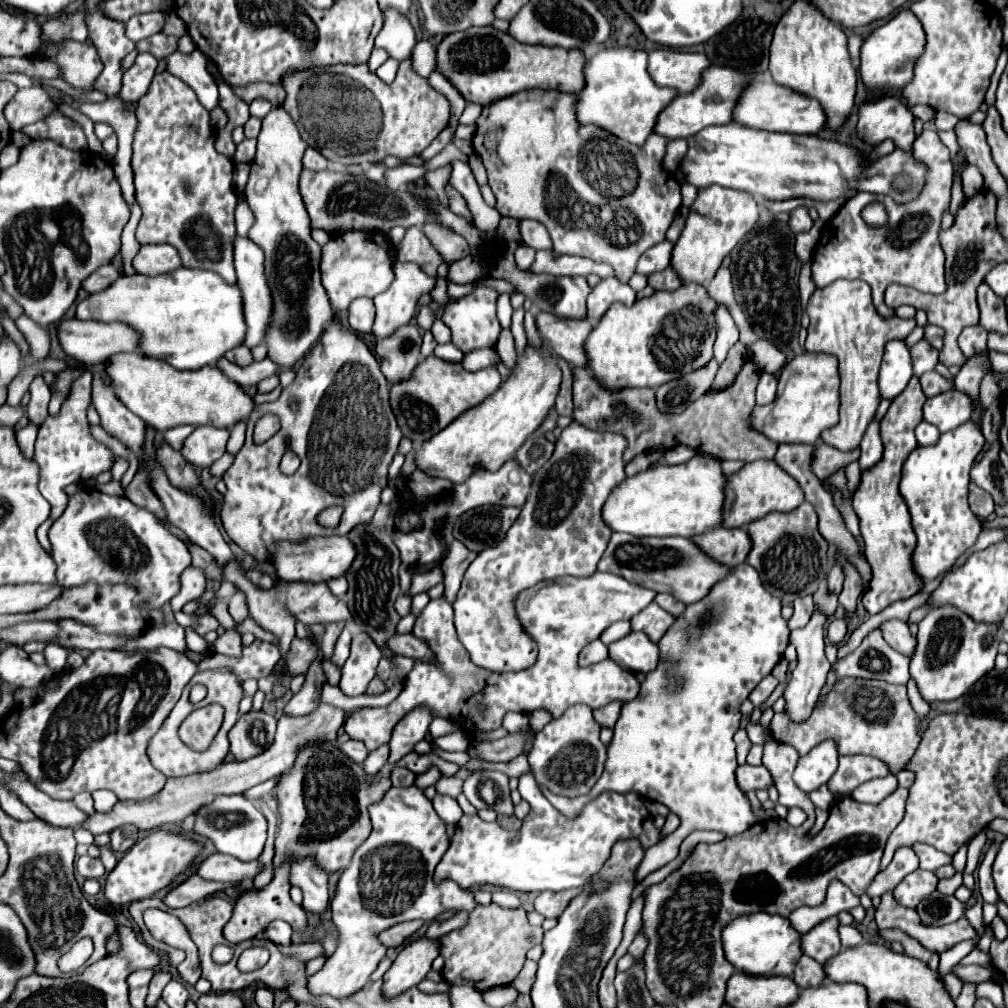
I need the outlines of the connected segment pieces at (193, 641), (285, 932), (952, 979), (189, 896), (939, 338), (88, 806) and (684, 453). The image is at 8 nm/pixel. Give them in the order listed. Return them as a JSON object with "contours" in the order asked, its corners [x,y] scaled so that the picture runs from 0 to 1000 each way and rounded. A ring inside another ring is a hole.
{"contours":[[[[187,623],[187,643],[188,643],[190,647],[200,647],[200,645],[206,643],[204,635],[198,633],[198,631],[192,627],[192,623]]],[[[272,913],[272,915],[268,915],[266,917],[266,921],[264,921],[264,931],[268,933],[268,935],[272,935],[272,937],[280,937],[280,938],[286,938],[290,933],[290,921],[288,921],[288,917],[284,917],[284,915],[280,915],[280,913]]],[[[942,964],[942,966],[938,966],[938,968],[937,968],[937,976],[938,976],[940,986],[948,992],[948,990],[950,990],[950,986],[952,986],[952,982],[954,982],[954,974],[952,974],[952,970],[950,970],[946,964]]],[[[190,867],[187,869],[181,877],[173,879],[163,891],[161,895],[167,899],[167,901],[183,901],[183,899],[188,899],[190,895],[198,893],[198,891],[204,891],[206,887],[212,887],[216,883],[222,883],[230,877],[216,877],[216,875],[206,875],[206,873],[200,873],[198,869]]],[[[919,323],[919,331],[917,331],[917,335],[927,343],[927,345],[935,345],[935,341],[937,341],[937,329],[935,329],[935,325],[931,325],[931,323]]],[[[81,786],[81,788],[77,788],[75,792],[73,792],[73,796],[75,796],[75,800],[79,802],[79,804],[83,804],[83,806],[93,806],[93,794],[91,794],[91,788],[89,786]]],[[[671,442],[671,444],[667,444],[667,446],[661,446],[659,456],[661,456],[661,460],[675,460],[675,458],[685,456],[688,450],[690,450],[690,448],[688,448],[687,444],[681,444],[681,442]]]]}

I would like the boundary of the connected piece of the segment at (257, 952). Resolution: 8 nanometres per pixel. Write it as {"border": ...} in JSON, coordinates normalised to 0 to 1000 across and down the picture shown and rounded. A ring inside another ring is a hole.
{"border":[[[256,938],[256,940],[246,940],[246,942],[242,942],[242,944],[238,946],[238,950],[236,950],[236,960],[238,960],[240,964],[250,964],[250,962],[260,960],[260,958],[264,956],[264,952],[266,952],[264,940],[260,940],[260,938]]]}

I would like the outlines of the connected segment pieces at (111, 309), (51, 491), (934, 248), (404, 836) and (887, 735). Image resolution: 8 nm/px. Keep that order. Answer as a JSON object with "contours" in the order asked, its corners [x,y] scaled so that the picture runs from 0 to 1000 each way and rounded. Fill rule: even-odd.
{"contours":[[[[177,266],[163,274],[123,274],[117,276],[109,286],[89,292],[77,302],[77,317],[101,317],[101,319],[125,319],[131,325],[141,329],[139,347],[145,353],[165,357],[177,367],[196,367],[204,361],[214,361],[228,345],[240,343],[244,335],[244,317],[242,317],[242,296],[240,288],[234,282],[224,282],[214,270],[204,270],[196,266]]],[[[83,369],[77,377],[73,377],[69,393],[62,401],[60,409],[56,413],[48,413],[46,419],[38,427],[34,456],[40,462],[40,488],[52,502],[52,506],[50,506],[52,516],[58,516],[65,504],[63,484],[67,480],[93,474],[101,468],[109,468],[113,454],[115,454],[113,448],[105,440],[93,437],[93,433],[89,429],[89,421],[85,415],[87,405],[91,401],[89,375],[91,375],[91,371]]],[[[917,129],[905,145],[907,157],[915,159],[921,165],[921,175],[919,175],[919,185],[915,188],[915,192],[901,200],[901,202],[889,202],[887,198],[883,198],[883,194],[867,194],[867,192],[849,192],[845,198],[839,198],[835,202],[835,206],[817,222],[815,234],[808,246],[806,252],[806,278],[810,282],[810,286],[817,286],[821,282],[825,282],[831,276],[839,276],[839,278],[857,278],[863,286],[865,286],[865,298],[867,304],[871,308],[873,313],[883,315],[887,312],[875,312],[875,298],[877,298],[877,288],[883,282],[897,282],[897,284],[905,284],[909,288],[915,290],[923,290],[923,292],[933,292],[938,288],[938,280],[937,280],[937,250],[933,246],[933,222],[935,222],[935,214],[942,204],[942,187],[944,187],[944,161],[942,161],[942,151],[940,147],[933,141],[931,131],[929,129]],[[865,200],[873,200],[879,204],[881,210],[881,220],[877,224],[863,224],[857,220],[855,216],[855,208],[865,202]]],[[[415,780],[387,782],[377,796],[367,800],[367,812],[369,827],[361,833],[359,839],[355,839],[347,859],[339,865],[333,877],[333,885],[327,899],[329,915],[335,921],[335,940],[323,952],[321,960],[306,970],[306,982],[310,986],[327,986],[331,990],[343,990],[361,980],[367,974],[367,968],[377,956],[377,952],[383,948],[383,938],[377,935],[375,929],[391,917],[413,911],[427,915],[442,903],[460,901],[466,905],[472,899],[468,885],[454,881],[450,873],[438,873],[438,877],[431,877],[431,861],[435,853],[442,847],[442,841],[446,841],[446,833],[442,827],[442,817],[437,813],[437,810],[429,802],[429,796],[421,790],[421,786]]],[[[839,673],[829,675],[815,698],[810,698],[804,712],[796,714],[796,718],[788,718],[780,706],[772,706],[764,716],[764,724],[768,734],[786,738],[794,750],[804,746],[815,734],[827,734],[833,750],[861,748],[877,754],[885,768],[889,768],[905,752],[913,738],[913,730],[909,726],[911,718],[909,706],[899,690],[899,681],[889,681],[875,675]]]]}

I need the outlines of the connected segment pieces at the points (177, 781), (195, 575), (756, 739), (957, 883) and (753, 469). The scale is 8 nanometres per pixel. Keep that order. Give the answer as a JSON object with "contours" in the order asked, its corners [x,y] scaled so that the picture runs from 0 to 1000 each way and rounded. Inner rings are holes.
{"contours":[[[[315,696],[315,704],[308,706],[308,710],[280,708],[280,712],[276,714],[276,726],[274,726],[272,738],[264,746],[260,746],[248,754],[242,754],[242,756],[218,758],[214,764],[208,764],[208,766],[188,768],[188,770],[181,770],[181,772],[167,772],[165,780],[155,790],[145,792],[145,794],[137,794],[137,796],[133,796],[133,794],[117,796],[105,808],[97,808],[97,806],[91,808],[89,813],[81,821],[89,823],[91,827],[101,827],[101,825],[109,825],[121,817],[133,817],[139,823],[151,823],[151,821],[165,819],[165,817],[181,815],[185,810],[192,808],[192,804],[198,802],[200,798],[208,798],[216,788],[242,788],[246,782],[286,766],[292,758],[294,744],[300,738],[304,738],[308,734],[333,734],[335,722],[339,720],[341,712],[343,712],[343,706],[339,702],[333,702],[323,696]]],[[[185,563],[185,567],[181,567],[181,575],[179,575],[179,587],[177,591],[173,591],[169,595],[171,599],[171,605],[177,607],[185,597],[196,593],[204,583],[204,571],[200,571],[200,565],[198,563]]],[[[743,716],[740,725],[744,735],[747,736],[746,738],[759,739],[760,729],[754,717]]],[[[949,865],[942,873],[933,873],[933,885],[938,888],[945,888],[954,878],[955,868]]],[[[752,456],[740,460],[732,470],[722,472],[718,518],[720,524],[736,524],[764,508],[786,508],[798,498],[798,488],[786,472],[782,472],[768,456]]]]}

